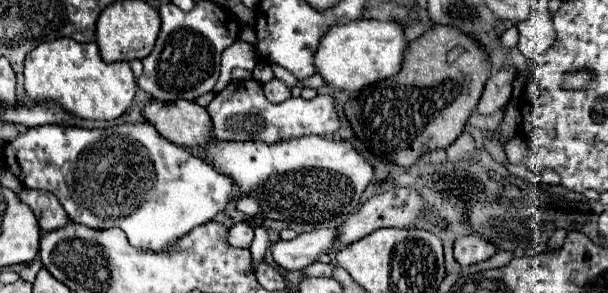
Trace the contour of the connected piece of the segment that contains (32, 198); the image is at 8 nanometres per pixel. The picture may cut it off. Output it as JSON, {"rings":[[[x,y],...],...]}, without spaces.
{"rings":[[[23,188],[19,192],[19,200],[23,204],[27,204],[37,220],[39,220],[39,228],[43,232],[51,232],[51,230],[57,230],[61,226],[65,226],[69,222],[65,210],[61,208],[59,200],[55,196],[51,196],[49,192],[39,192],[39,190],[29,190],[29,188]]]}

